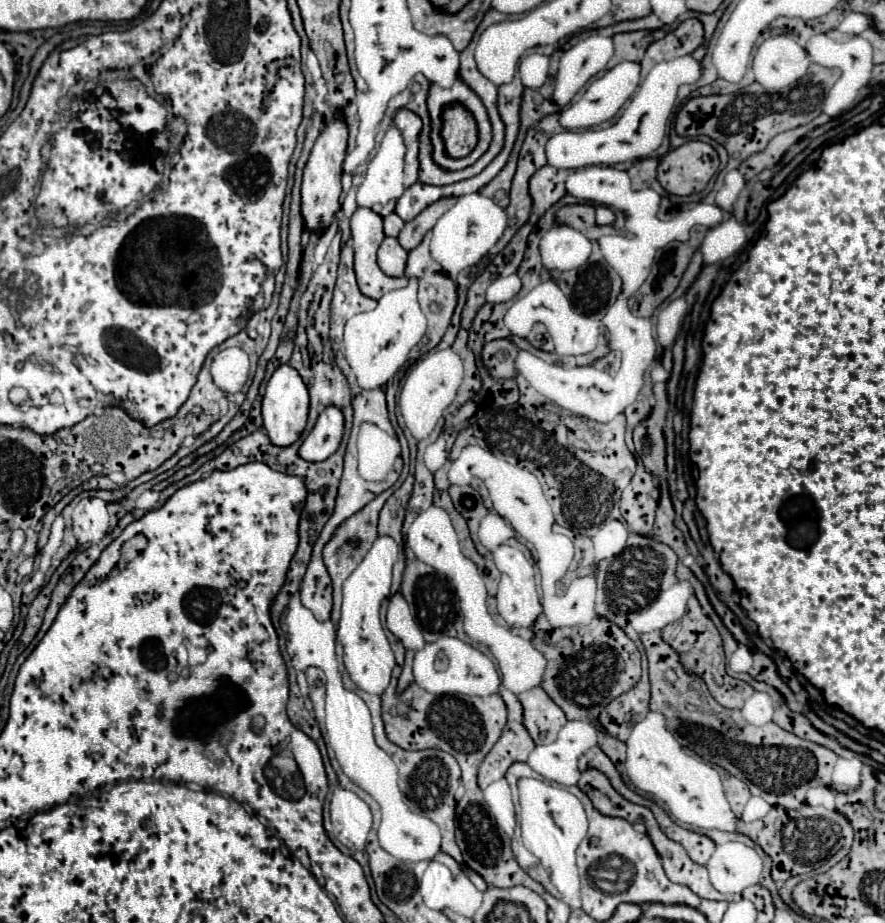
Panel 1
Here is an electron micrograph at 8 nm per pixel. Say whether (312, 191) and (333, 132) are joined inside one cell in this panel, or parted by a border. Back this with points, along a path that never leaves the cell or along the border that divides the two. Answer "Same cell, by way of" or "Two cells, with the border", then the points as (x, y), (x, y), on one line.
Same cell, by way of (328, 162)

